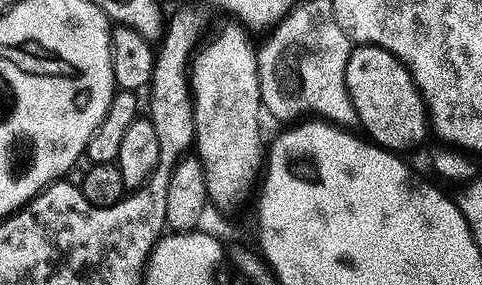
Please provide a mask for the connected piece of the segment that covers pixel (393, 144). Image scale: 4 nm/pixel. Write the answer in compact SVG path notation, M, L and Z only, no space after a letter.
M360 45L354 47L349 58L346 72L346 82L350 97L354 101L358 110L366 112L366 110L377 110L380 108L381 114L362 115L362 123L372 131L370 136L374 143L380 147L392 151L403 152L405 148L411 148L421 143L426 136L430 135L431 122L428 118L427 105L419 93L419 90L410 74L408 68L395 59L389 52L382 52L379 47L371 47L369 45Z

